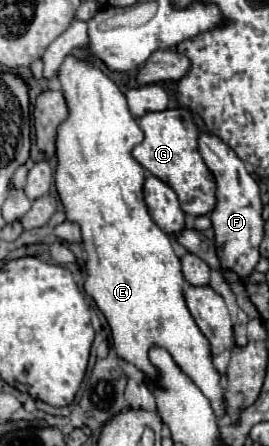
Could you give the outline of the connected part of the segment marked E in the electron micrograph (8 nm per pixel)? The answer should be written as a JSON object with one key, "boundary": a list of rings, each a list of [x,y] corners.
{"boundary":[[[66,57],[60,65],[58,79],[64,89],[64,97],[70,109],[70,117],[58,127],[58,141],[56,141],[56,189],[60,195],[60,201],[66,211],[66,219],[74,221],[82,227],[82,245],[88,253],[86,259],[86,271],[88,279],[84,283],[86,293],[96,301],[98,309],[104,313],[112,337],[114,337],[114,349],[116,355],[132,365],[136,365],[150,381],[158,381],[158,369],[150,363],[148,351],[152,347],[164,347],[176,365],[196,383],[196,387],[210,399],[210,405],[218,419],[226,415],[226,403],[224,395],[226,391],[220,385],[222,373],[212,363],[212,351],[208,339],[198,329],[194,317],[190,315],[182,285],[184,275],[180,269],[180,259],[176,257],[170,237],[156,227],[156,223],[150,219],[142,185],[146,171],[144,167],[132,157],[132,149],[144,139],[142,129],[138,127],[138,121],[130,115],[126,97],[120,93],[114,81],[110,81],[98,67],[78,61],[74,57]]]}

